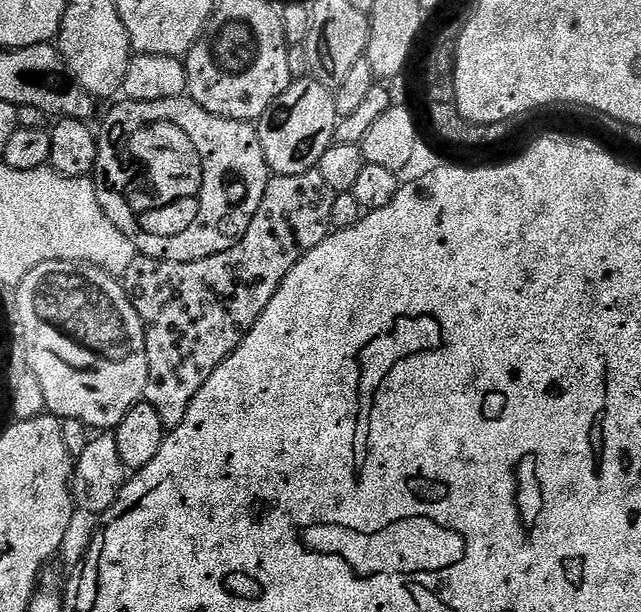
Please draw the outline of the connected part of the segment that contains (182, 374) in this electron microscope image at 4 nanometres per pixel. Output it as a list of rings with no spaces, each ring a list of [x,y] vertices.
[[[318,170],[289,176],[273,175],[246,234],[234,246],[230,246],[230,250],[194,262],[156,260],[153,256],[139,254],[134,262],[130,262],[130,267],[124,271],[122,283],[125,294],[144,323],[148,381],[143,399],[154,406],[154,410],[158,410],[158,418],[162,418],[164,429],[174,429],[182,418],[186,418],[186,410],[198,390],[202,390],[206,378],[214,374],[217,366],[239,346],[254,322],[258,322],[286,274],[290,274],[292,267],[333,231],[330,222],[333,195],[332,188],[326,186],[326,178],[322,178]]]

